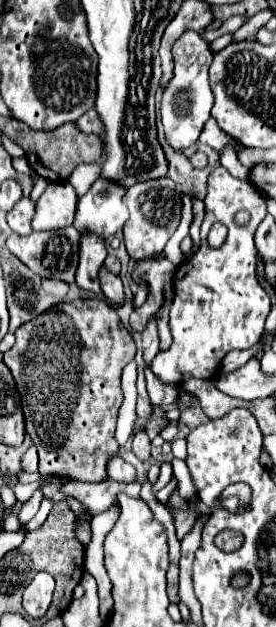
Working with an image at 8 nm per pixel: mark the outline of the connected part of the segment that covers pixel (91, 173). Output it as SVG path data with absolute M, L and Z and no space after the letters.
M103 151L97 162L77 165L77 167L75 167L75 171L69 175L69 179L67 179L67 181L75 187L75 191L77 191L77 195L79 195L79 197L83 197L83 195L89 191L89 187L91 187L91 183L93 183L93 177L95 177L95 175L99 175L101 165L103 165L105 161L106 153Z

